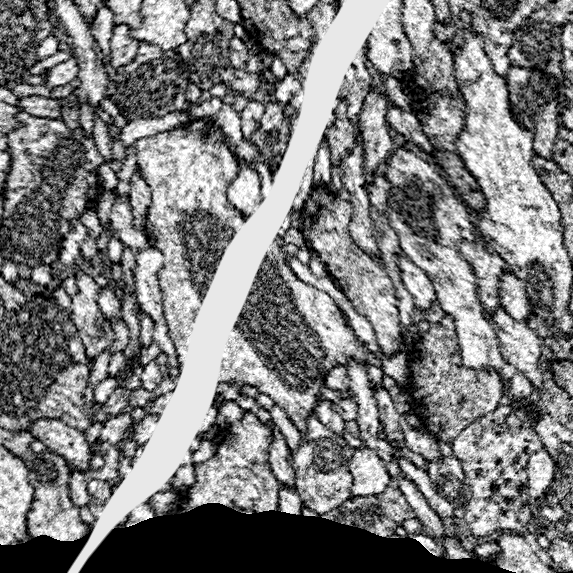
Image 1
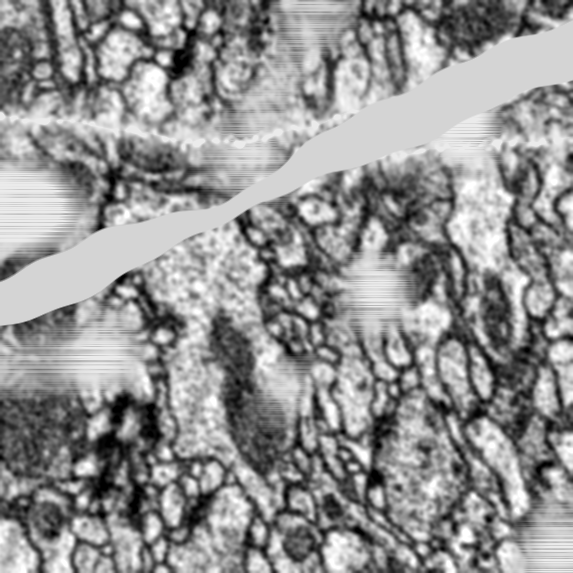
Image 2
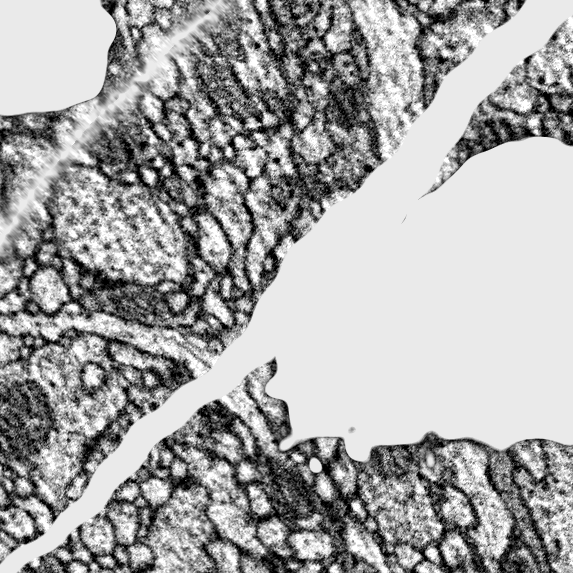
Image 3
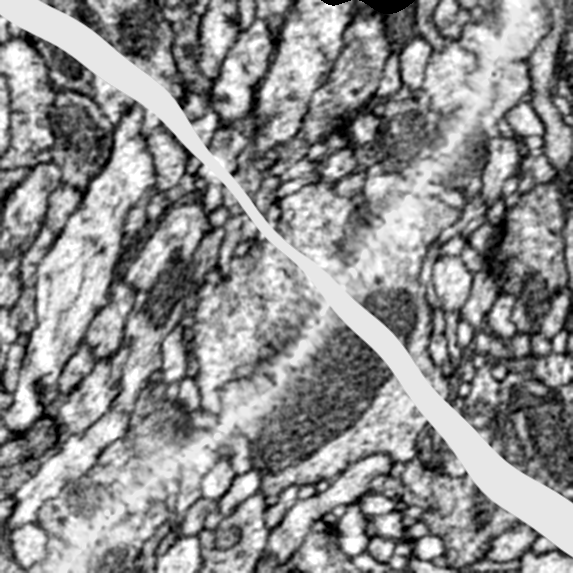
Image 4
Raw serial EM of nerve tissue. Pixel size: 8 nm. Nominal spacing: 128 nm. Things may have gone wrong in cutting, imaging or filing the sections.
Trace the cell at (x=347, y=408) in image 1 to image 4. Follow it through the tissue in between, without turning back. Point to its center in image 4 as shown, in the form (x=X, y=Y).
(x=192, y=523)

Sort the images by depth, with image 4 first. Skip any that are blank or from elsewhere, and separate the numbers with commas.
4, 1, 2, 3

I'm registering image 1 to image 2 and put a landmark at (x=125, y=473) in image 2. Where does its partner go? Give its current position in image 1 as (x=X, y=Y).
(x=121, y=400)

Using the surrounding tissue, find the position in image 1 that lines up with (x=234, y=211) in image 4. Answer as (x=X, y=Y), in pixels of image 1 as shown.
(x=354, y=149)

